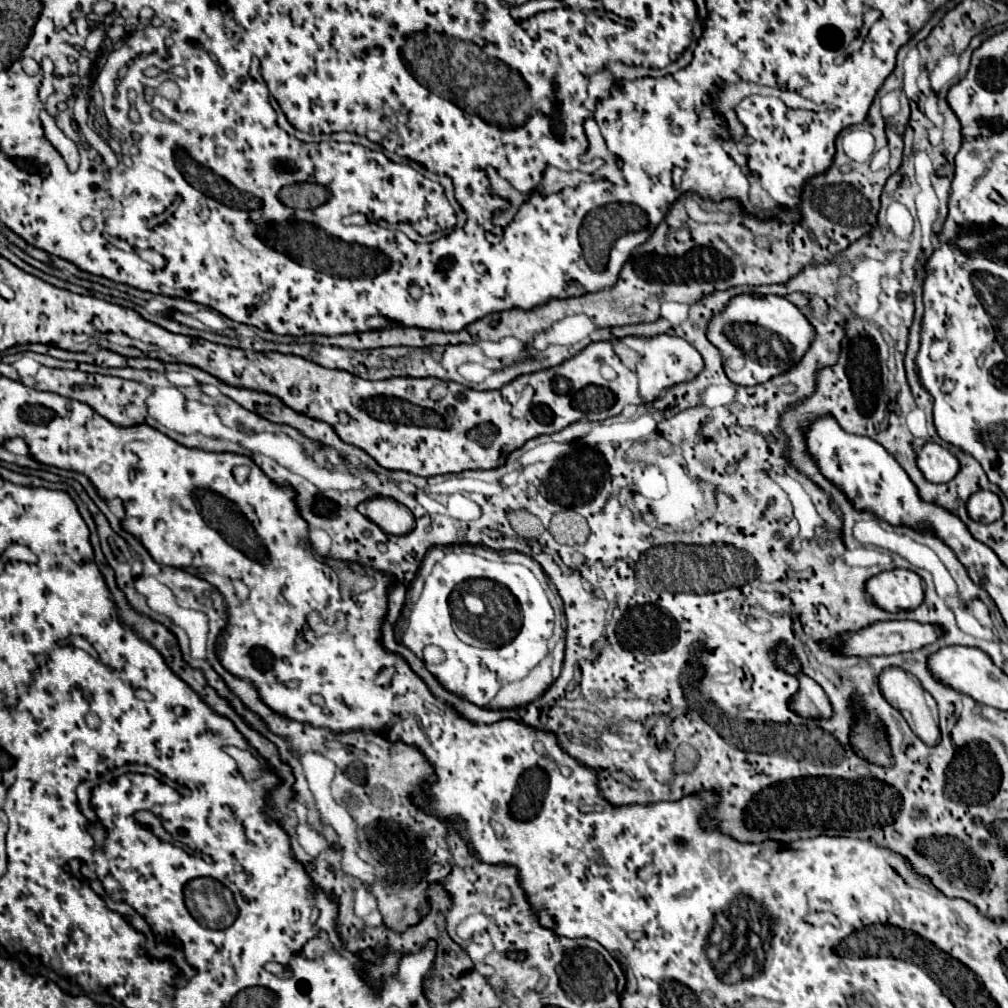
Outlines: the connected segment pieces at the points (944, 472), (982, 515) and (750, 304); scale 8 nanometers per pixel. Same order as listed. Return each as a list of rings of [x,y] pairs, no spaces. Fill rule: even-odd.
[[[925,444],[917,454],[917,468],[929,482],[949,482],[959,472],[957,458],[939,444]]]
[[[981,490],[981,492],[975,492],[975,494],[969,496],[969,500],[967,500],[967,512],[969,512],[971,520],[989,524],[989,522],[1001,518],[1003,508],[1001,508],[999,496],[995,496],[993,492]]]
[[[739,294],[709,320],[705,336],[721,352],[727,378],[741,386],[753,386],[793,368],[813,340],[813,326],[781,296]]]

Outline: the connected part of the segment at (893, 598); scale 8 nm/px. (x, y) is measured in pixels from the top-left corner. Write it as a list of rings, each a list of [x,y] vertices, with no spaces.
[[[889,570],[865,582],[867,596],[885,612],[915,610],[923,602],[923,580],[911,570]]]

